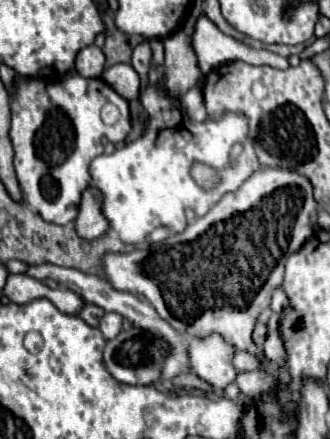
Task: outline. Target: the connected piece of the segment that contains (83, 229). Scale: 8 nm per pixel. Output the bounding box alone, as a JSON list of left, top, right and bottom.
[76,187,110,239]

